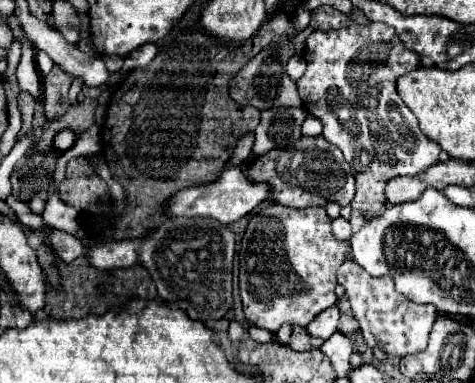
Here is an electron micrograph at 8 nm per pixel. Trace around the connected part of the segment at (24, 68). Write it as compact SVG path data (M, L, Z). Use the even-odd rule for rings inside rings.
M23 33L23 53L17 65L16 78L21 90L31 93L33 97L39 95L39 73L35 69L33 45L29 45L29 39L25 37L25 33Z

